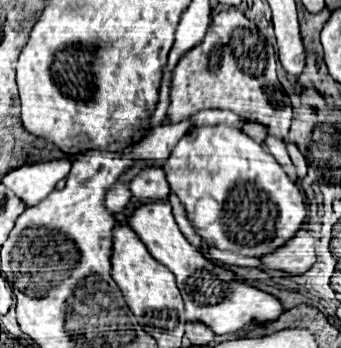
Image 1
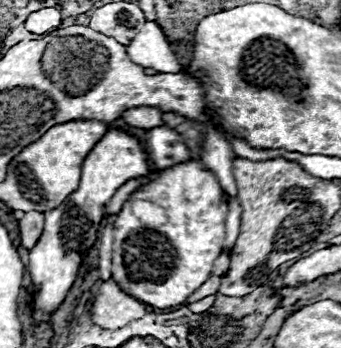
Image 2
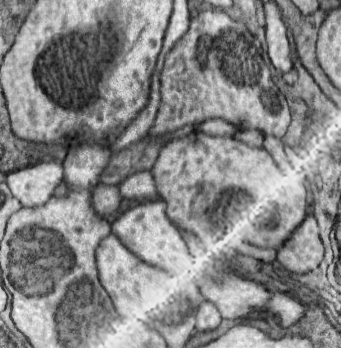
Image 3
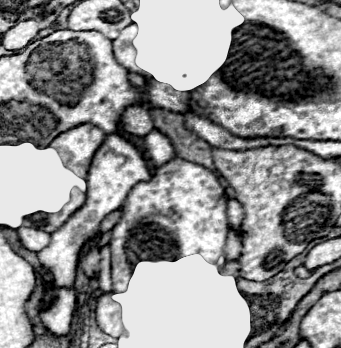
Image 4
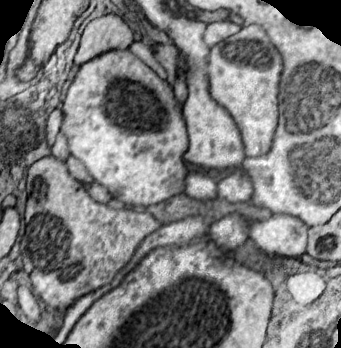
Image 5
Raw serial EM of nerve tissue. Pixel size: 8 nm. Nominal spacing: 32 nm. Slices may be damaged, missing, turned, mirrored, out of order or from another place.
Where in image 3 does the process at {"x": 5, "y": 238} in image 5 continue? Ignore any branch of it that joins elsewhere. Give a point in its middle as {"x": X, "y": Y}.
{"x": 278, "y": 44}

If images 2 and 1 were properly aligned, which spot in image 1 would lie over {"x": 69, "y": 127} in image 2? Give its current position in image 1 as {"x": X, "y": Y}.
{"x": 115, "y": 260}

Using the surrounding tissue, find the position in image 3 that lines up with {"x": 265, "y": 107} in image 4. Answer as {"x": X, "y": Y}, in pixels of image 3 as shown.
{"x": 121, "y": 72}

